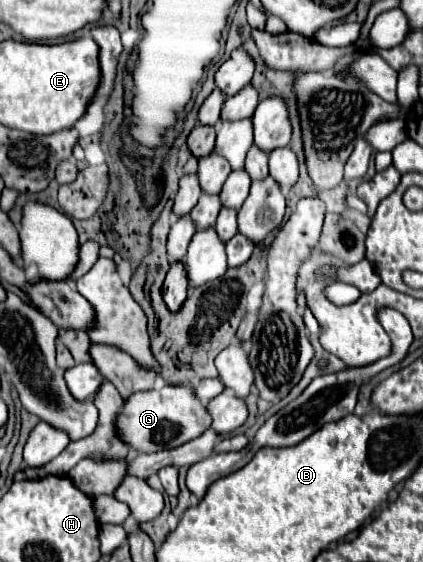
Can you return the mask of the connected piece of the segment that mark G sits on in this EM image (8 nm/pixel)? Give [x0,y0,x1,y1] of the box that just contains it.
[115,388,211,454]

